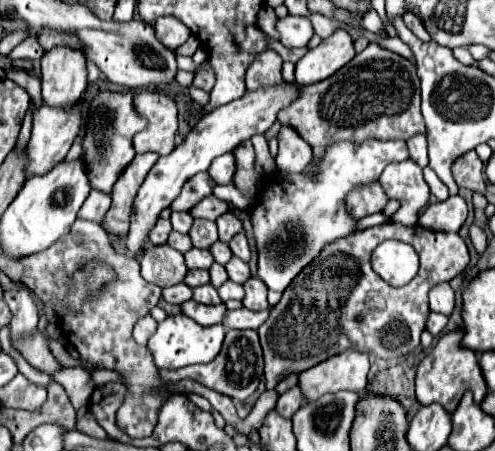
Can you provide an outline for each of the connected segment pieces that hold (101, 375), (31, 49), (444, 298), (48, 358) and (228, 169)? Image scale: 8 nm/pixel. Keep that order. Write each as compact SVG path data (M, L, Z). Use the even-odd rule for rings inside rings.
M95 370L95 372L91 374L91 378L93 378L93 382L95 382L97 386L101 386L101 384L105 384L105 382L113 382L113 380L119 380L119 382L121 382L119 374L117 374L117 372L111 372L111 370Z
M25 38L19 46L15 46L9 54L11 60L37 60L43 56L43 48L33 38Z
M439 284L435 288L431 288L429 292L429 304L433 312L441 312L445 316L451 316L453 308L455 308L455 292L451 290L449 284Z
M37 332L31 340L27 338L27 340L23 340L23 344L17 344L17 350L25 356L25 360L27 360L31 366L47 372L49 376L51 376L55 370L61 368L59 362L57 362L57 360L53 358L53 354L49 352L47 340L45 340L45 336L43 336L41 332Z
M229 152L229 154L223 154L223 156L215 158L211 168L209 168L209 174L217 184L233 184L235 156Z

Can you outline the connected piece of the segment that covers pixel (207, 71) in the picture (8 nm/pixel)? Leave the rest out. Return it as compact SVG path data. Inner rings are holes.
M205 60L203 66L195 72L193 84L195 84L197 88L203 88L205 92L210 92L212 90L213 84L215 84L215 72L213 72L209 60Z

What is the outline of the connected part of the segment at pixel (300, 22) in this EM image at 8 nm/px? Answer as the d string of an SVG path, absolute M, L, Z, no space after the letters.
M285 16L277 20L277 32L279 32L279 42L285 48L297 48L297 46L307 46L311 36L313 36L313 26L309 18L305 16Z

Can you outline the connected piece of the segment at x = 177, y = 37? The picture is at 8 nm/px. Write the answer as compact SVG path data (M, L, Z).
M161 16L153 24L153 28L155 28L155 34L157 34L159 42L165 44L171 50L181 46L191 36L191 32L187 32L187 26L179 20L175 20L173 16Z

